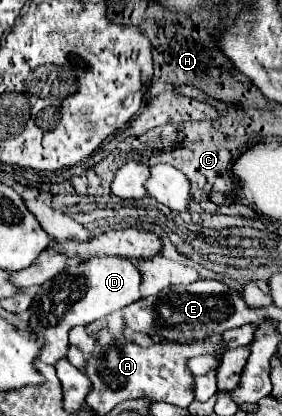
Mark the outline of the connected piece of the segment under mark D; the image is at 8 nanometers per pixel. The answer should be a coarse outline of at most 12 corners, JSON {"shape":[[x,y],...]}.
{"shape":[[92,257],[40,285],[28,329],[38,361],[66,357],[68,331],[138,301],[130,259]]}

